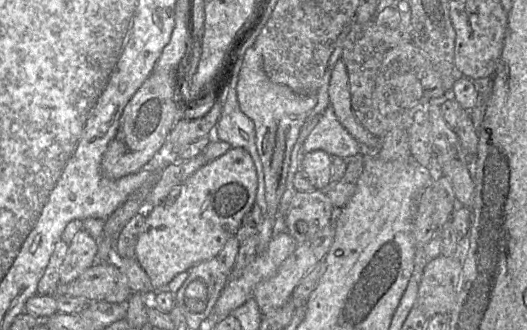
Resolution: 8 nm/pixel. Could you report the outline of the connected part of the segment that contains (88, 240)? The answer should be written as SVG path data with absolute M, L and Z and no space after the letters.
M81 229L69 244L66 256L60 266L60 283L71 283L85 270L94 265L97 251L97 240L84 229Z

